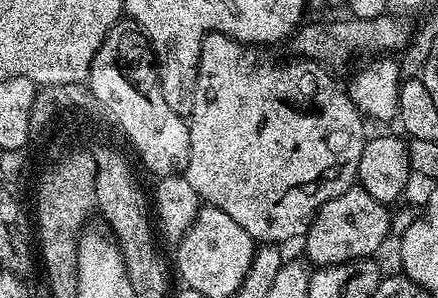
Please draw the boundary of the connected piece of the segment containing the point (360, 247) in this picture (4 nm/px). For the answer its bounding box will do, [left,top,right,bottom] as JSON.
[304,186,390,269]

